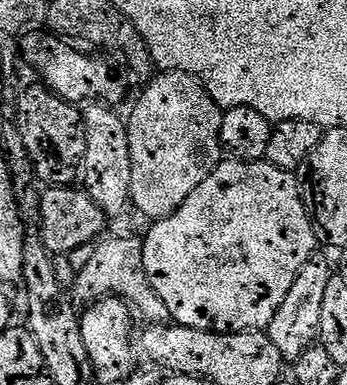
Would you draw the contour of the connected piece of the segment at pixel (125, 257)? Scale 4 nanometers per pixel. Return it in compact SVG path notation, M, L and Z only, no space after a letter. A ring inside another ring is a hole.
M140 237L111 238L100 241L88 258L75 282L74 295L84 302L96 302L106 297L120 297L153 324L163 324L170 319L170 310L151 286L144 268L144 246ZM142 313L142 314L141 314Z

